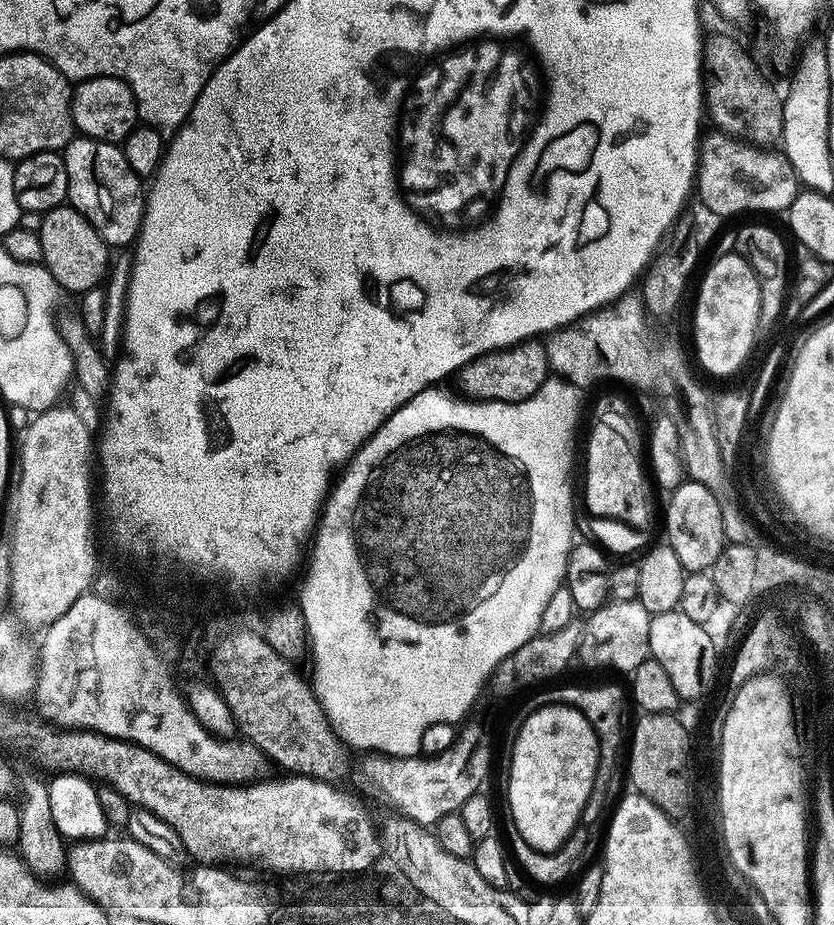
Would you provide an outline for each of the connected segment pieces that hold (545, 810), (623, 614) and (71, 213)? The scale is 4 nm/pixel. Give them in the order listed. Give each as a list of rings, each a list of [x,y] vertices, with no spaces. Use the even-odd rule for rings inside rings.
[[[550,704],[544,708],[536,709],[525,721],[521,723],[520,729],[517,730],[512,744],[512,765],[508,768],[508,812],[512,815],[511,827],[534,846],[534,850],[543,852],[556,852],[566,842],[566,838],[572,832],[575,832],[580,824],[580,815],[586,806],[586,798],[590,798],[590,790],[594,786],[596,777],[596,767],[599,762],[599,742],[596,741],[596,732],[590,726],[590,722],[579,712],[578,709],[570,707],[568,704]]]
[[[639,599],[630,602],[612,600],[587,617],[584,637],[580,643],[579,659],[588,664],[605,664],[631,674],[642,662],[650,659],[650,622],[653,613],[642,606]]]
[[[61,206],[39,217],[38,235],[42,244],[43,265],[65,293],[83,294],[105,283],[110,272],[110,245],[94,230],[90,221],[71,206]]]

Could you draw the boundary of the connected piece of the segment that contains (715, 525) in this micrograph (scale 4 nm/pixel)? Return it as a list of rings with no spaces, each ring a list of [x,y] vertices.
[[[691,478],[681,482],[667,498],[668,509],[664,512],[664,528],[668,531],[666,543],[674,550],[674,554],[678,554],[678,562],[682,562],[685,573],[711,570],[726,543],[718,498],[709,488]]]

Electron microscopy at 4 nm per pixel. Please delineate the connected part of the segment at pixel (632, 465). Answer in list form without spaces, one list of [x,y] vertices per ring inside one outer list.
[[[596,428],[595,436],[590,438],[590,474],[582,479],[582,486],[584,500],[593,517],[616,519],[632,528],[644,530],[652,520],[654,484],[637,450],[635,443],[624,444],[623,437],[612,432],[612,429]]]

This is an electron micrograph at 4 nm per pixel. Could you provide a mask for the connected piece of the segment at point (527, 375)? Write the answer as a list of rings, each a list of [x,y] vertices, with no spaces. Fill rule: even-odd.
[[[533,338],[516,344],[513,348],[504,348],[498,352],[488,352],[477,360],[472,360],[460,369],[458,380],[464,383],[469,397],[477,400],[497,400],[507,404],[517,404],[536,395],[537,390],[550,379],[548,349],[539,339]]]

